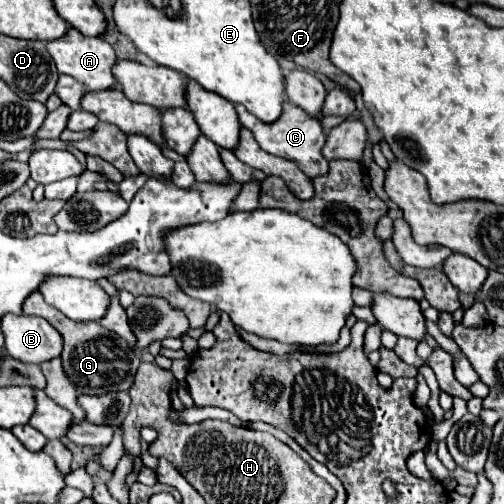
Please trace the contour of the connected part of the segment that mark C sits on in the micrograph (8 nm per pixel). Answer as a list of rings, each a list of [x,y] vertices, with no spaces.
[[[284,100],[282,104],[282,114],[278,116],[278,120],[274,120],[272,124],[268,122],[262,122],[260,118],[252,116],[242,104],[234,104],[236,112],[238,112],[238,118],[240,118],[240,124],[244,128],[248,128],[254,138],[258,140],[260,148],[274,154],[274,156],[280,156],[280,158],[288,158],[292,162],[296,162],[296,166],[308,176],[308,178],[316,178],[316,176],[324,176],[328,172],[328,162],[326,158],[322,156],[322,146],[326,142],[326,136],[324,136],[324,130],[320,126],[320,120],[308,116],[308,112],[304,112],[302,108],[296,108],[294,104],[290,104],[288,100]]]

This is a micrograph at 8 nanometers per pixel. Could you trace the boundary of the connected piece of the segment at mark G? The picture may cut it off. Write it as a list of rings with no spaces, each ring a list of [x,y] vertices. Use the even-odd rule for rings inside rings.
[[[32,292],[28,300],[24,300],[24,314],[30,316],[42,316],[46,318],[60,334],[64,340],[64,350],[60,354],[62,366],[66,376],[72,380],[76,386],[78,394],[106,394],[106,392],[116,392],[116,390],[130,390],[136,370],[140,366],[140,358],[136,352],[114,332],[102,328],[98,322],[74,322],[68,320],[62,312],[46,304],[44,296],[40,292]]]

